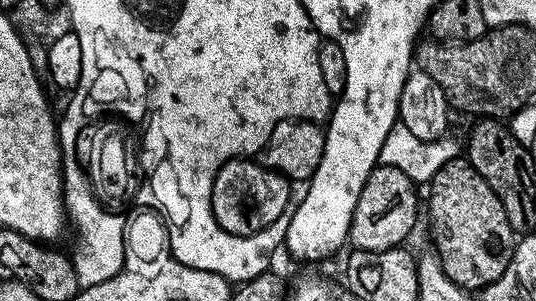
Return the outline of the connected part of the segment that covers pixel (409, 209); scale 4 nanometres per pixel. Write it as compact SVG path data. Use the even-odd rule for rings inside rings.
M381 164L373 169L373 173L367 178L363 186L363 194L359 194L359 202L355 202L355 214L351 218L348 243L356 250L391 250L400 248L406 243L405 239L413 232L417 224L417 192L413 180L390 164Z

